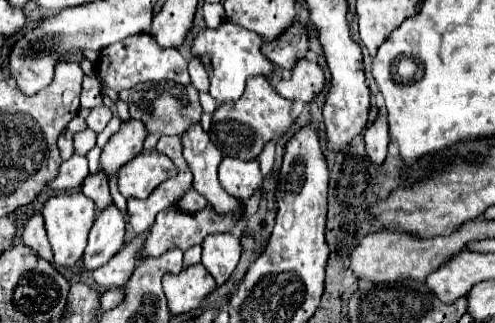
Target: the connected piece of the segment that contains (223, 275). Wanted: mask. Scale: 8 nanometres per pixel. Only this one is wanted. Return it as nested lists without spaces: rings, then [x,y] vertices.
[[[233,233],[209,235],[203,241],[203,265],[217,285],[223,285],[235,271],[241,257],[241,241]]]

